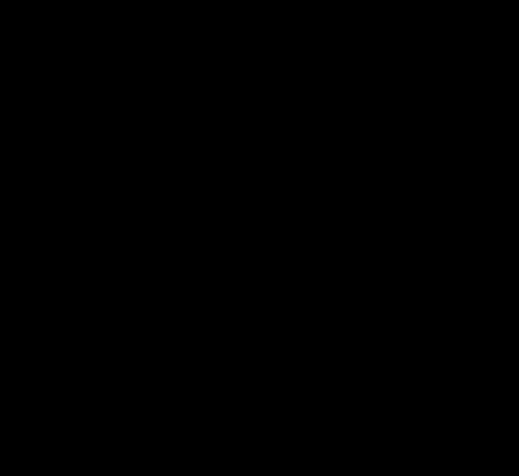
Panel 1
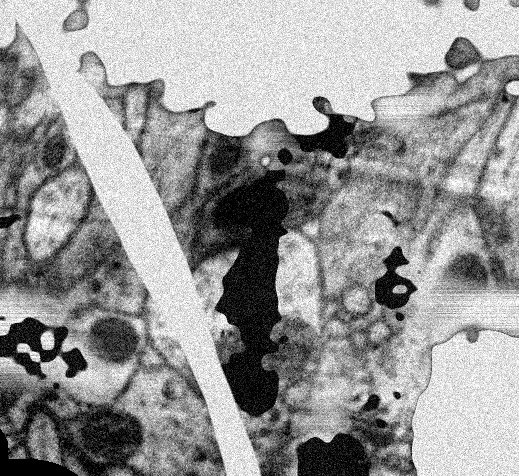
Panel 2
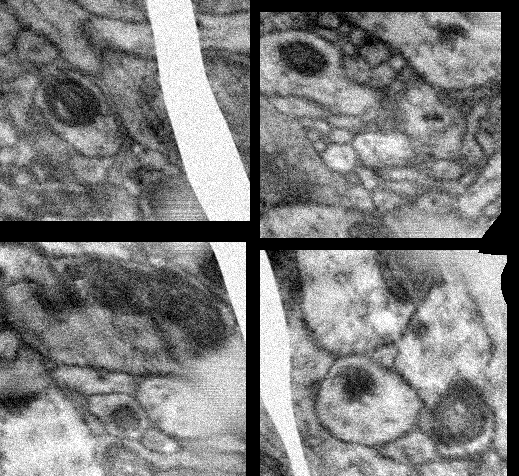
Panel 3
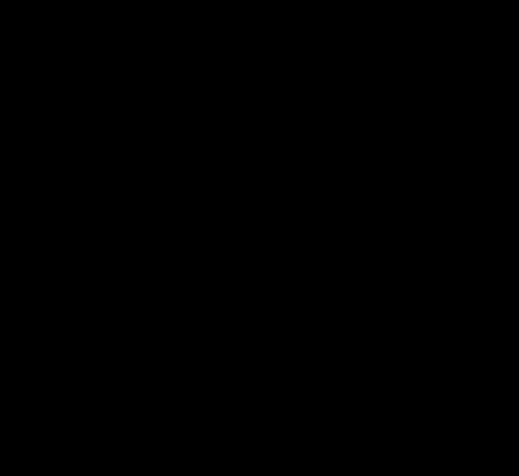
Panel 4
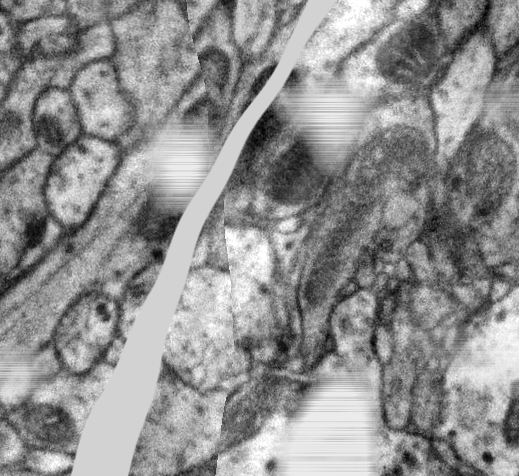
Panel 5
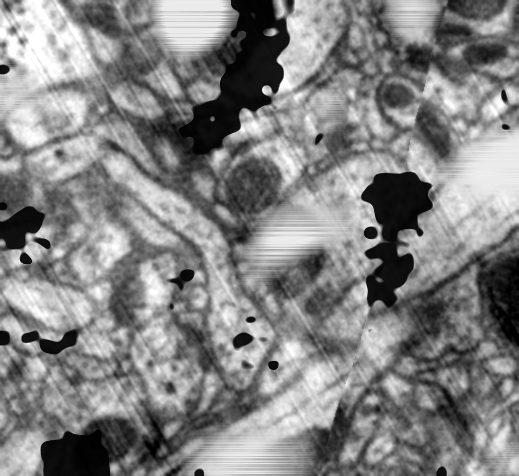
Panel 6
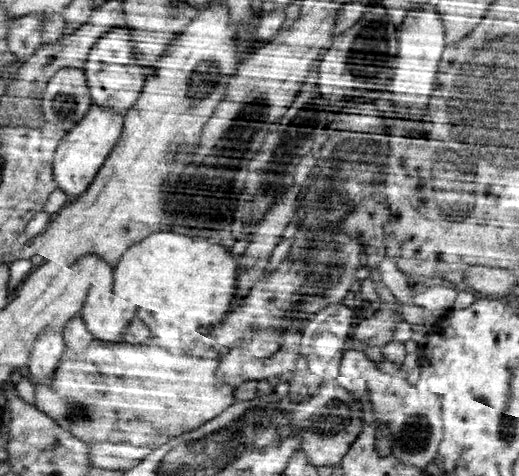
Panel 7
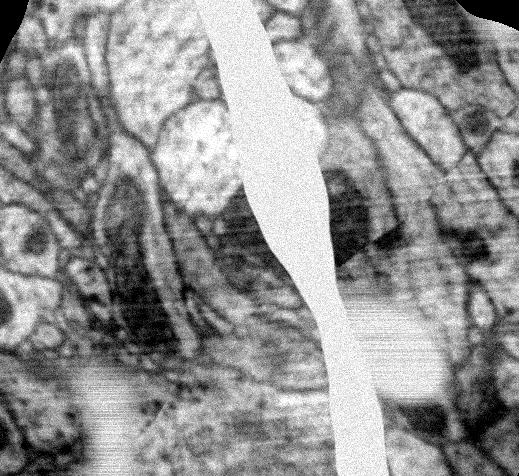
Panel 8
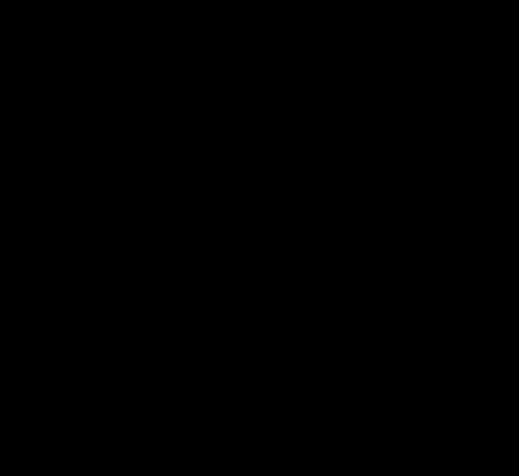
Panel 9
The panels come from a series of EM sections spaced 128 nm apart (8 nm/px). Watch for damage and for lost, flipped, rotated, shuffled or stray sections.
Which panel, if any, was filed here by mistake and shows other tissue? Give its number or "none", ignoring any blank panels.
6

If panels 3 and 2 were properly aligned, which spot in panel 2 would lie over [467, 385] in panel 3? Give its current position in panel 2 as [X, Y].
[126, 432]

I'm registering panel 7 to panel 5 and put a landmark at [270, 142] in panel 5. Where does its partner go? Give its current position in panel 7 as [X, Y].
[245, 156]

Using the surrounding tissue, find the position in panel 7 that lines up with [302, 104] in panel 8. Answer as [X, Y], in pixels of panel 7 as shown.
[114, 266]

